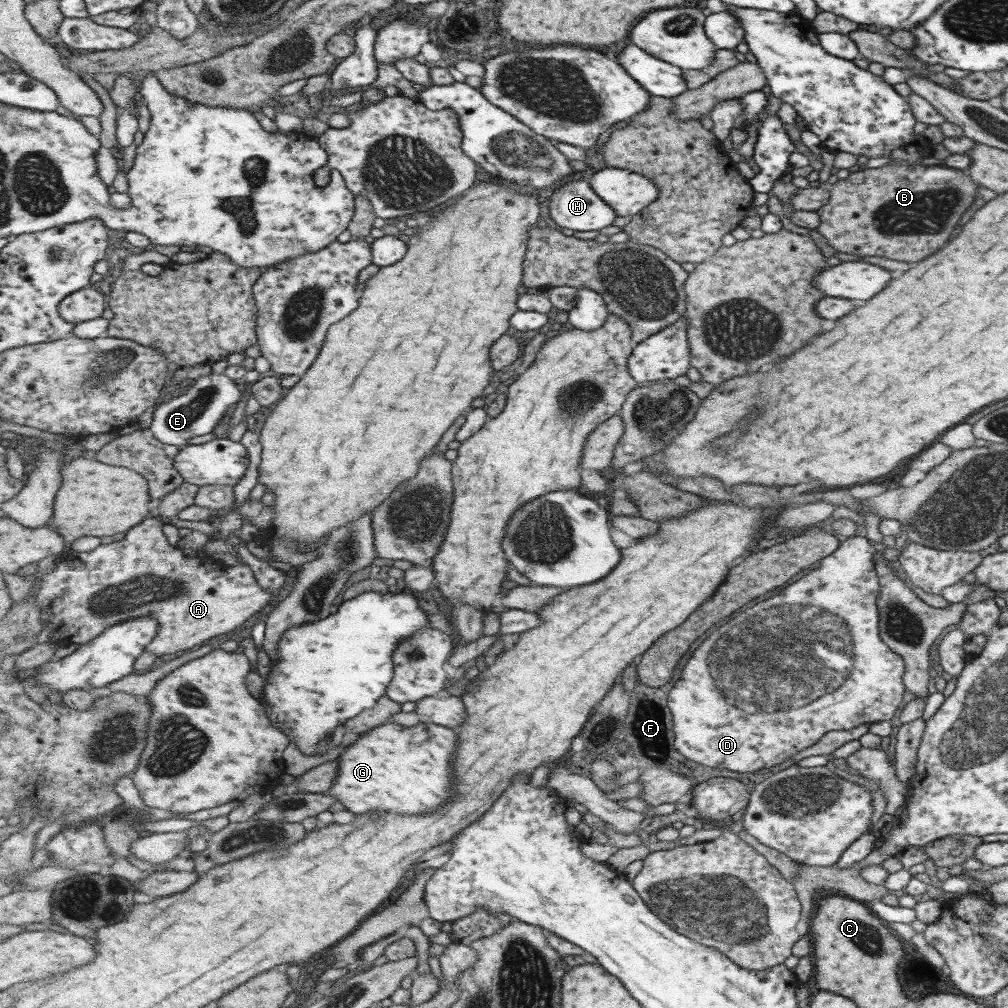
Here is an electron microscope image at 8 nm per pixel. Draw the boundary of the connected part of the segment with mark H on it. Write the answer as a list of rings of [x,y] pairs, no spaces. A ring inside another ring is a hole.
[[[581,177],[555,187],[548,210],[558,226],[579,232],[607,228],[618,216]]]

